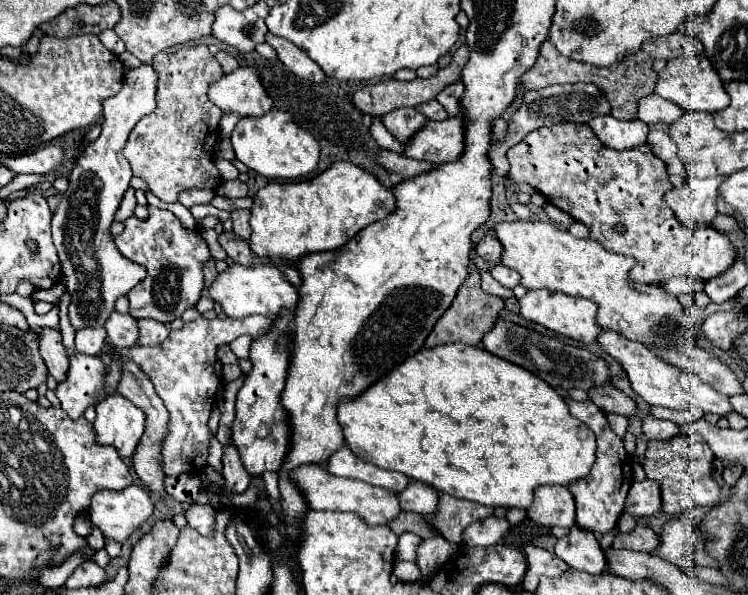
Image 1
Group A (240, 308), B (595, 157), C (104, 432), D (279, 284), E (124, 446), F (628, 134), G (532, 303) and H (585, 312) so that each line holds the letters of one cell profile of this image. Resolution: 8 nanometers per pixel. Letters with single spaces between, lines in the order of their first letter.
A D
B
C E
F
G H

